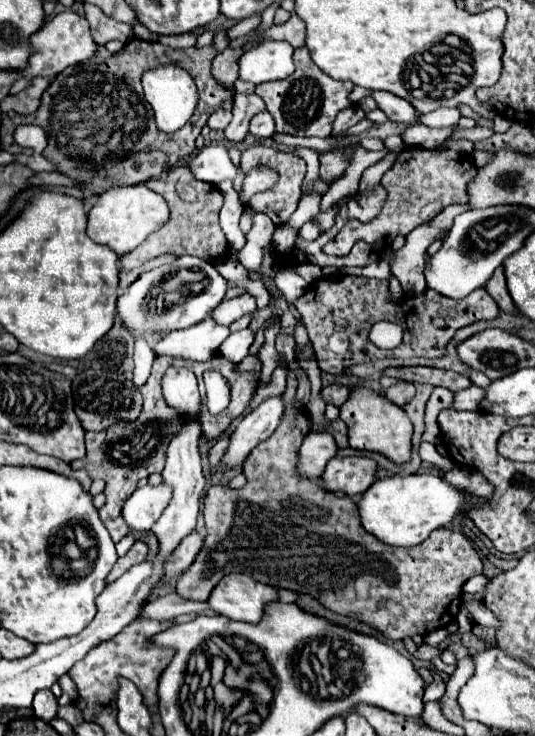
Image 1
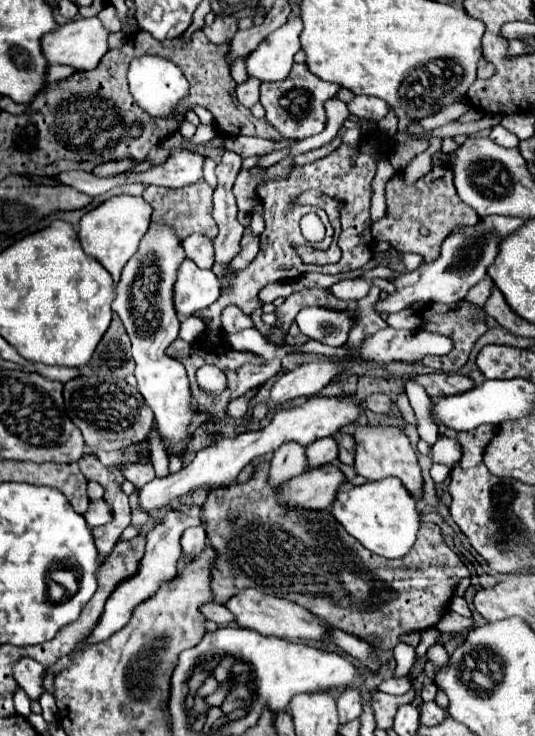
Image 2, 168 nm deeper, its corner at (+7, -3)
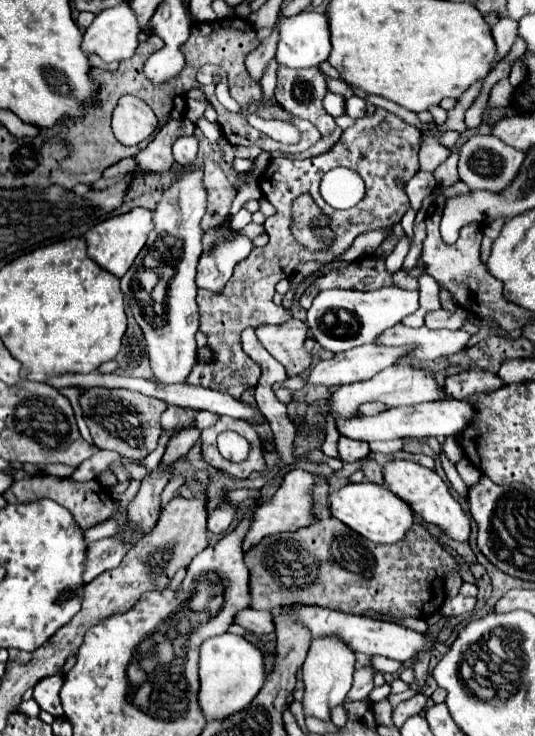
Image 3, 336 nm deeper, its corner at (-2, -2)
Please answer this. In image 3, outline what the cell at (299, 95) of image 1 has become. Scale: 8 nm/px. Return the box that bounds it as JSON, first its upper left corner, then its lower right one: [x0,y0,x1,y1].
[276,68,336,136]

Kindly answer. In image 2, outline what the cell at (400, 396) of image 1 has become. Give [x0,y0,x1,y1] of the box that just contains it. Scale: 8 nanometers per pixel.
[365,393,391,413]

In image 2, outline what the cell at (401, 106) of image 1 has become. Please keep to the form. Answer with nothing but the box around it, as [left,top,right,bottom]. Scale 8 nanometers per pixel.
[347,95,389,121]

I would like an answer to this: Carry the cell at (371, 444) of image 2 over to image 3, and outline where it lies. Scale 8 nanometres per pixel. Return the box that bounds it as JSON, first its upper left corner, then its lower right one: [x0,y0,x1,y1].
[382,460,470,542]

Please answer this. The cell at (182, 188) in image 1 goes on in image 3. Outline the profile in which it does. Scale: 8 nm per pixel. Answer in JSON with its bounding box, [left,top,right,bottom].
[200,158,236,230]

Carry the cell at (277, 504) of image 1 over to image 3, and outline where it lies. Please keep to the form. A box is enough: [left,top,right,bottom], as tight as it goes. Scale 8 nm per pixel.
[244,520,460,620]

